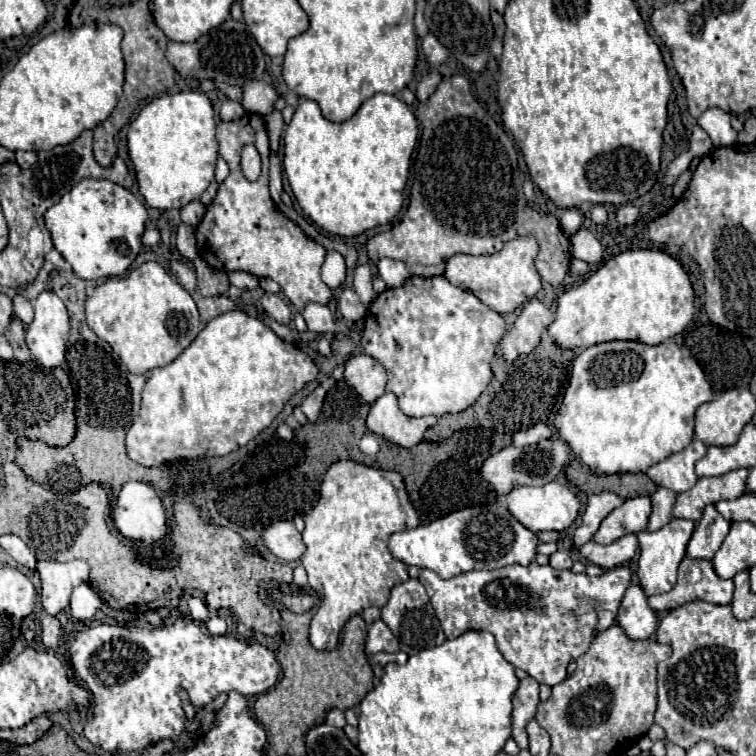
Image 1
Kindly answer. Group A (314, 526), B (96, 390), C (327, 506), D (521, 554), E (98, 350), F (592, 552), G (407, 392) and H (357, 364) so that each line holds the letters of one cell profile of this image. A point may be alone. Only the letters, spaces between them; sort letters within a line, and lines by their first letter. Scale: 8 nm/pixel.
A C
B E
D
F
G
H

